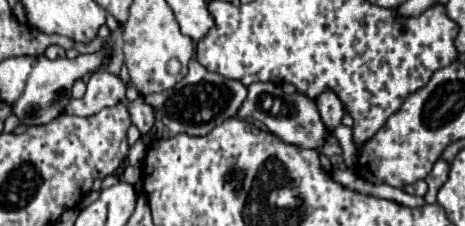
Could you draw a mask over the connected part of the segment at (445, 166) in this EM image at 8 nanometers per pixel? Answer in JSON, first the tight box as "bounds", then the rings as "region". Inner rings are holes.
{"bounds":[423,160,449,204],"region":[[[437,160],[437,164],[433,166],[433,170],[429,172],[429,176],[425,178],[425,182],[427,182],[427,186],[429,186],[429,190],[427,190],[427,194],[423,196],[425,198],[425,202],[427,204],[433,204],[435,200],[437,200],[437,192],[439,192],[439,188],[445,184],[445,180],[447,180],[447,174],[449,174],[449,162],[447,160]]]}

